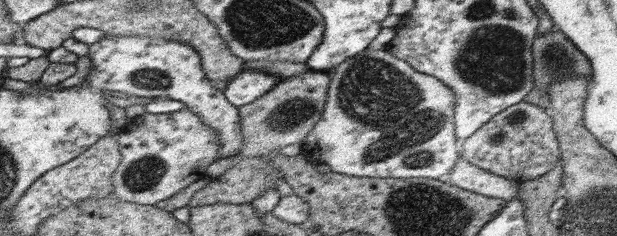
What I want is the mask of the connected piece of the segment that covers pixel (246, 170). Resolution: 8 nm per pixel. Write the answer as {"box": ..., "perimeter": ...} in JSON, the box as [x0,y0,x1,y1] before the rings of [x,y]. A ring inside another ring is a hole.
{"box":[189,71,331,208],"perimeter":[[[305,71],[280,80],[269,92],[249,104],[238,107],[242,116],[243,148],[239,150],[239,163],[226,171],[221,178],[213,178],[198,191],[191,192],[189,208],[211,204],[252,204],[263,194],[273,192],[287,180],[283,169],[275,165],[277,156],[283,156],[283,148],[307,136],[322,119],[326,111],[331,76],[327,72]]]}

